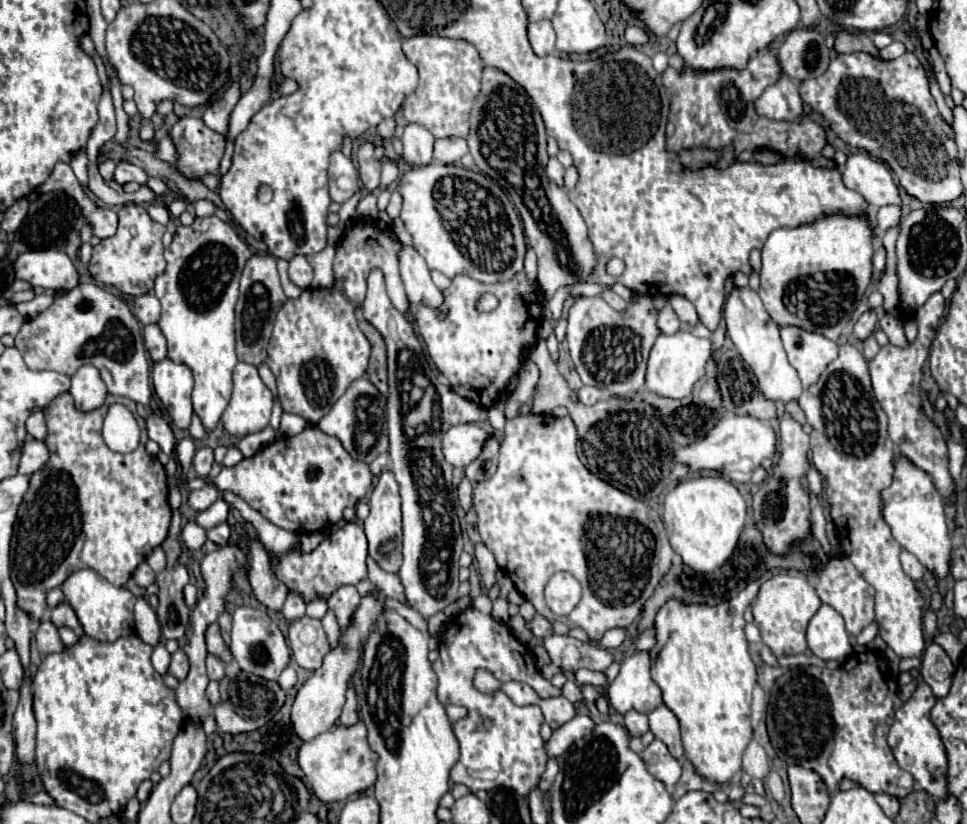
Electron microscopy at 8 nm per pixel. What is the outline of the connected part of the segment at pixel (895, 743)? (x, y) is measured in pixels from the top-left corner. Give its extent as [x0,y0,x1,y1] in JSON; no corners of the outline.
[888,680,946,798]

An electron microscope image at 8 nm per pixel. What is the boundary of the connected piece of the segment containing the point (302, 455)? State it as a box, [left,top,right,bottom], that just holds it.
[208,424,372,534]

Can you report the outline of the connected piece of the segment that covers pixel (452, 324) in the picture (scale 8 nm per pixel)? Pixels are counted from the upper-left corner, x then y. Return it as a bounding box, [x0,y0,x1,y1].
[418,272,542,408]

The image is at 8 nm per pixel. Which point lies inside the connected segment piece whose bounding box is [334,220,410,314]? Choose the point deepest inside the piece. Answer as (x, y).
(365, 246)

